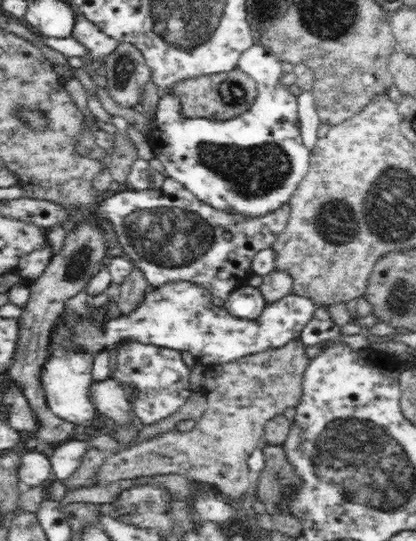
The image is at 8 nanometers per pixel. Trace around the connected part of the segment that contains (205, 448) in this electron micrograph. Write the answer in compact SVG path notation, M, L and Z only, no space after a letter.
M300 335L277 348L245 355L233 362L213 364L208 370L207 410L188 433L163 433L138 445L109 454L83 487L116 483L142 475L177 473L210 484L237 500L251 491L254 476L247 466L249 455L265 442L265 427L304 399L304 375L312 363L308 346Z

